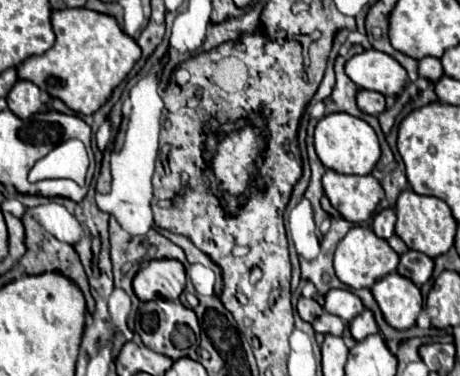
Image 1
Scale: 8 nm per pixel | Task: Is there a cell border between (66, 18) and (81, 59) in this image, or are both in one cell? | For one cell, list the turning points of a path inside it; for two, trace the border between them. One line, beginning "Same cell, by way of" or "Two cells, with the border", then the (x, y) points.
Same cell, by way of (69, 39)

